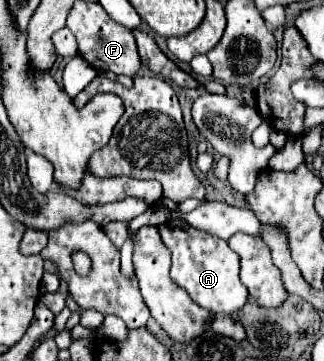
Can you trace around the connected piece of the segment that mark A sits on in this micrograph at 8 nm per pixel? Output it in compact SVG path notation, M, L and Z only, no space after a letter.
M165 221L159 225L159 231L173 255L171 277L177 285L187 289L193 301L215 315L231 315L247 303L247 289L239 281L239 257L225 239L193 229L183 221Z

